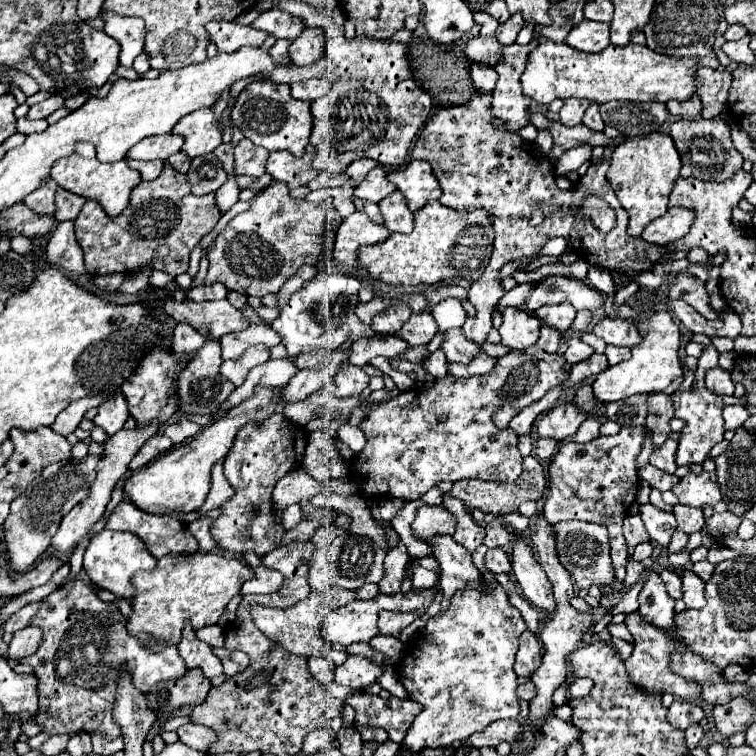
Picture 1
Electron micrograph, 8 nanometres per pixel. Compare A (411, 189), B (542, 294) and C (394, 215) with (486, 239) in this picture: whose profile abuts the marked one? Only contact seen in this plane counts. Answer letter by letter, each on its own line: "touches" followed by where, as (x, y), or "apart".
A: touches (425, 204)
B: apart
C: touches (412, 229)

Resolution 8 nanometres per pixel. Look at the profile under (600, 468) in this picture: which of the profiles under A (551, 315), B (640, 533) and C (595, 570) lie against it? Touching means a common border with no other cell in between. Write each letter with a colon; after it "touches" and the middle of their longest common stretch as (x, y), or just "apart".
A: apart
B: touches (624, 535)
C: touches (608, 540)

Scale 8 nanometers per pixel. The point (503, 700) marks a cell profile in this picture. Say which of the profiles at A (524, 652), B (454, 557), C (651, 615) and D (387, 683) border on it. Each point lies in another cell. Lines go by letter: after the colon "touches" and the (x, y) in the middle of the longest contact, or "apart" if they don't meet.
A: touches (516, 653)
B: touches (462, 587)
C: apart
D: touches (402, 685)

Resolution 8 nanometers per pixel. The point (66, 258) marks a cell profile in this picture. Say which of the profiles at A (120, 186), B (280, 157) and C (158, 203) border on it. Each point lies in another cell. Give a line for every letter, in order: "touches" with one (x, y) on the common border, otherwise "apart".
A: apart
B: apart
C: touches (80, 247)

